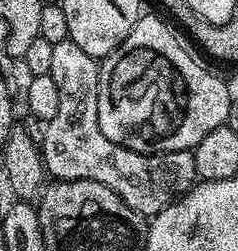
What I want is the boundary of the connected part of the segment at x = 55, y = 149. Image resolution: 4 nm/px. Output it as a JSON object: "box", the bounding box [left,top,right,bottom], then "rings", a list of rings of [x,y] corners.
{"box":[40,39,198,218],"rings":[[[70,39],[56,42],[52,46],[49,76],[52,82],[56,82],[60,107],[56,110],[56,118],[45,121],[46,133],[40,136],[40,147],[47,173],[54,180],[100,182],[132,206],[132,210],[147,218],[152,218],[194,187],[198,171],[194,165],[193,151],[133,152],[104,138],[98,117],[100,64],[95,56],[80,50],[80,46]]]}

